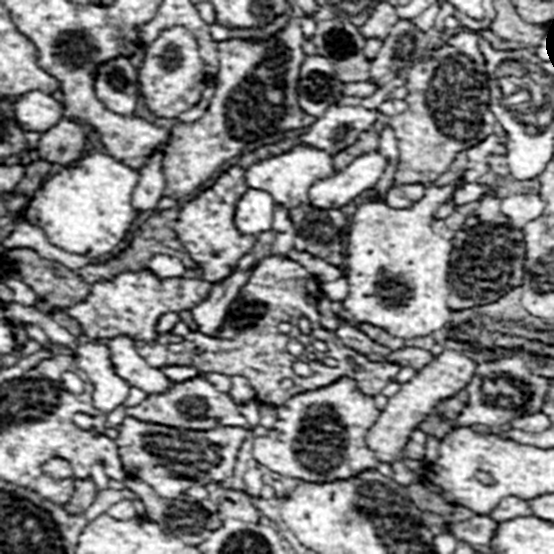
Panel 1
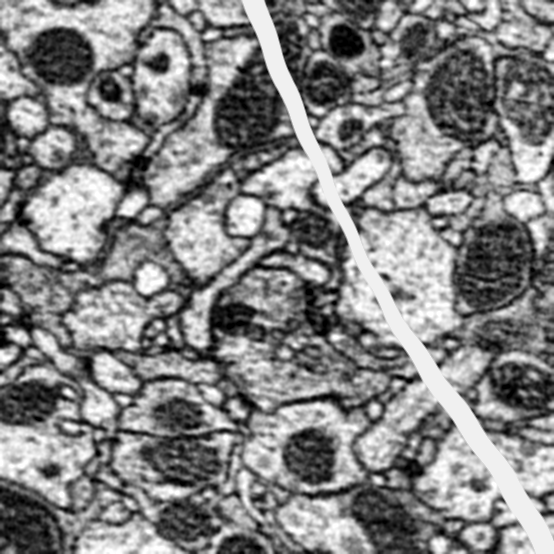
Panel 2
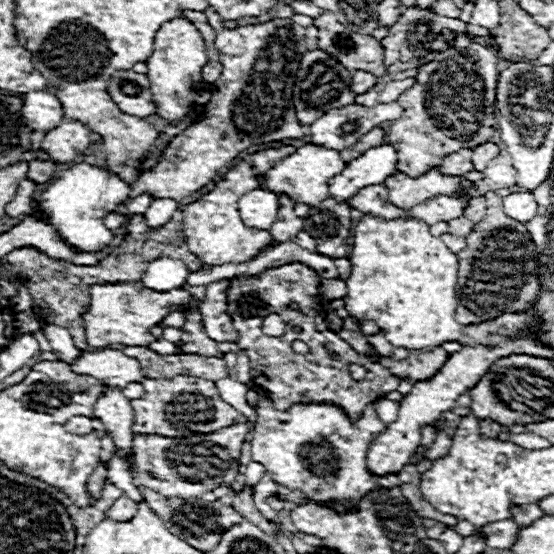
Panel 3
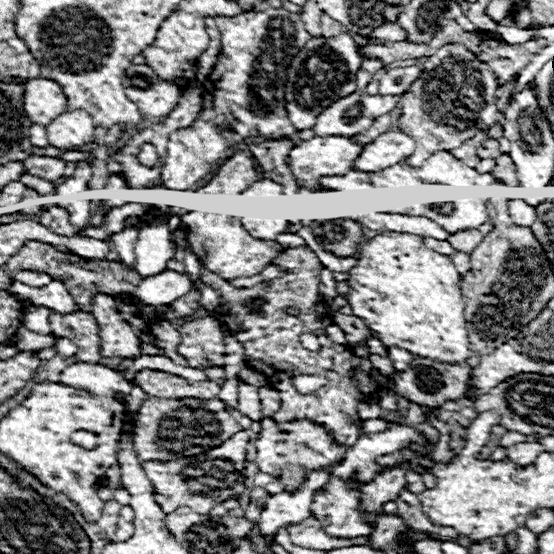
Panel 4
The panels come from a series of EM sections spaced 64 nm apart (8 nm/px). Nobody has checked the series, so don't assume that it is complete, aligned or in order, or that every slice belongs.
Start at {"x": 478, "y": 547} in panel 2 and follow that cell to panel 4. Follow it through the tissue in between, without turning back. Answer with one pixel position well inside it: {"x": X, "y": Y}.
{"x": 524, "y": 543}

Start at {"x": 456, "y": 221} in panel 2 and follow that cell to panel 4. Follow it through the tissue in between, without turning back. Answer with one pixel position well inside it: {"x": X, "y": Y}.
{"x": 467, "y": 241}

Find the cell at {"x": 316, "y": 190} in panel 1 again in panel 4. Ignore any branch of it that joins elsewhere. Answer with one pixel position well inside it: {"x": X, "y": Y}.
{"x": 393, "y": 148}

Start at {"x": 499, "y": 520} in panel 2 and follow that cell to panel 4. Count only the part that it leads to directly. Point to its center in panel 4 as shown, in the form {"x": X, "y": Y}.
{"x": 544, "y": 519}

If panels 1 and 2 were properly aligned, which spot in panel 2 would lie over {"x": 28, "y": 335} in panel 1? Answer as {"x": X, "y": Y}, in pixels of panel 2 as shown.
{"x": 15, "y": 341}

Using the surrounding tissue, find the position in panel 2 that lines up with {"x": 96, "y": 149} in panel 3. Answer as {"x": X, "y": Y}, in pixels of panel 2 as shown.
{"x": 84, "y": 155}

